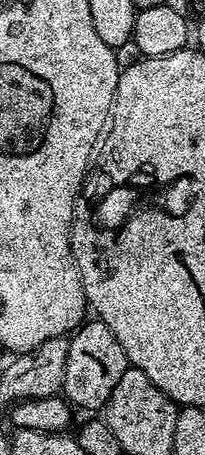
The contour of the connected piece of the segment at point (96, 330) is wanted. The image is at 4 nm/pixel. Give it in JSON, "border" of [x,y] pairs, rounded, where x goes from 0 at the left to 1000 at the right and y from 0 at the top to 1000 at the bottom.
{"border":[[[483,699],[434,701],[346,732],[332,747],[322,831],[302,868],[337,890],[376,899],[415,897],[429,910],[463,908],[449,905],[463,897],[522,899],[537,866],[556,866],[556,848],[576,848],[595,822],[615,822],[629,807],[615,769],[595,769],[595,752],[556,743],[556,725],[537,725],[537,716],[517,716],[517,708]]]}

